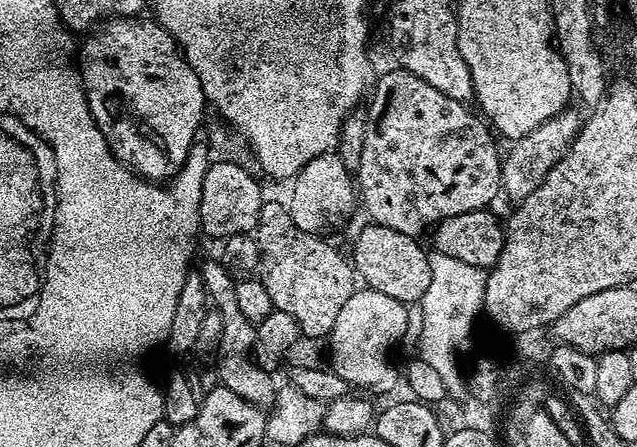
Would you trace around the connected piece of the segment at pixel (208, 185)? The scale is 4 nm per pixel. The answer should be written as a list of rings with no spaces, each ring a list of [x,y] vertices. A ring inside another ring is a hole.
[[[215,159],[212,165],[210,162],[203,169],[199,228],[204,238],[222,239],[242,233],[254,234],[258,230],[265,194],[254,177],[243,166],[231,160]]]

